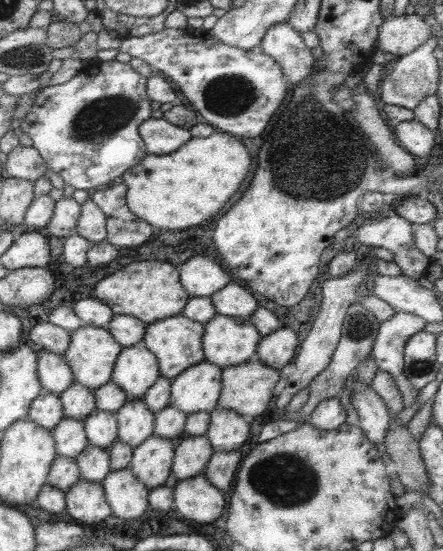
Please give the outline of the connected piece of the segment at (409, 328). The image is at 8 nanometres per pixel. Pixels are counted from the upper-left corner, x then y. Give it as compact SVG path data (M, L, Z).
M396 312L386 321L380 323L373 341L370 357L376 368L390 374L400 393L402 409L416 403L418 390L408 383L403 374L403 348L412 335L423 331L426 323L412 313Z

